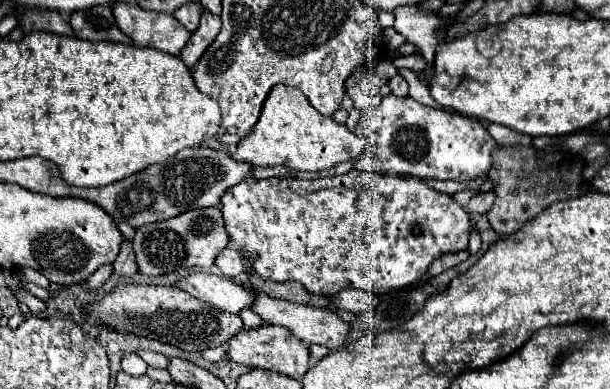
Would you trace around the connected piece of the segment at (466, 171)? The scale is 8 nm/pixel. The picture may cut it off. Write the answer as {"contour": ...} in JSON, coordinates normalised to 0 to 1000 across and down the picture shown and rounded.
{"contour":[[[630,247],[623,272],[593,288],[580,339],[603,355],[610,370],[603,391],[580,416],[580,432],[626,447],[672,447],[685,458],[767,468],[797,447],[810,422],[810,396],[820,386],[790,314],[725,278],[695,272],[675,247]]]}

